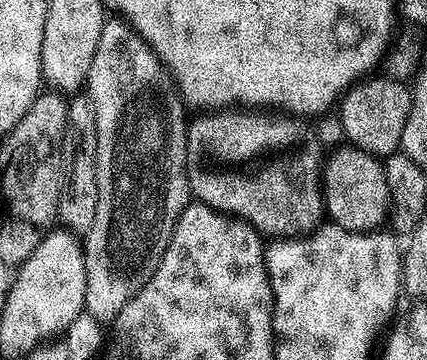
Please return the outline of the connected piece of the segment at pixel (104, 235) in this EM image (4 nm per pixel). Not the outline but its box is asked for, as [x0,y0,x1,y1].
[83,18,190,322]

